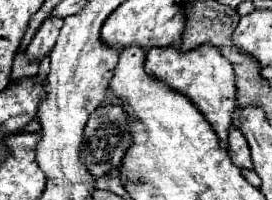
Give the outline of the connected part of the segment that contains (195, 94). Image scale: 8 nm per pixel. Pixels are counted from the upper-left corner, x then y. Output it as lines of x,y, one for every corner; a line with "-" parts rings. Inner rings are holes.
200,46
188,52
180,52
178,48
152,48
146,52
146,74
158,78
172,90
184,94
210,122
214,132
218,134
222,148
228,146
228,130
232,126
232,114
236,108
236,86
234,86
234,70
232,64
212,46

